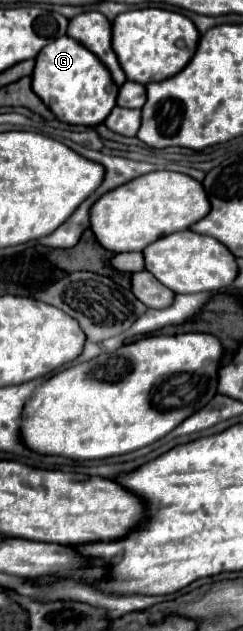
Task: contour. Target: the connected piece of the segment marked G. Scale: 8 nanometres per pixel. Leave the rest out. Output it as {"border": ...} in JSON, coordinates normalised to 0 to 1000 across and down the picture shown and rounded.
{"border":[[[284,57],[218,63],[210,70],[193,70],[193,76],[177,76],[177,82],[160,82],[128,124],[136,146],[251,193],[333,200],[416,197],[465,174],[490,143],[416,95]]]}

